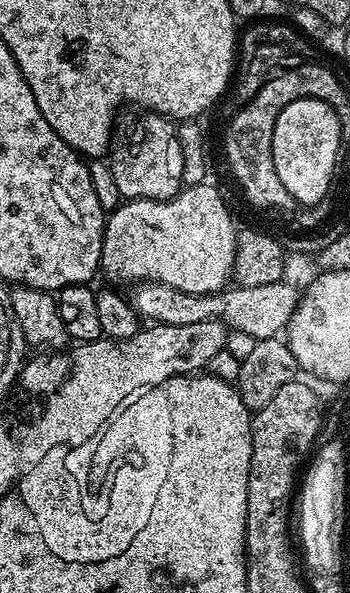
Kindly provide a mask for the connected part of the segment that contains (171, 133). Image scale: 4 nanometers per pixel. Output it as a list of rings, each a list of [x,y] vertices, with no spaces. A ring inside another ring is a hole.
[[[132,112],[119,119],[106,161],[118,184],[121,199],[170,200],[185,185],[182,172],[182,144],[176,135],[177,123],[155,112]]]

